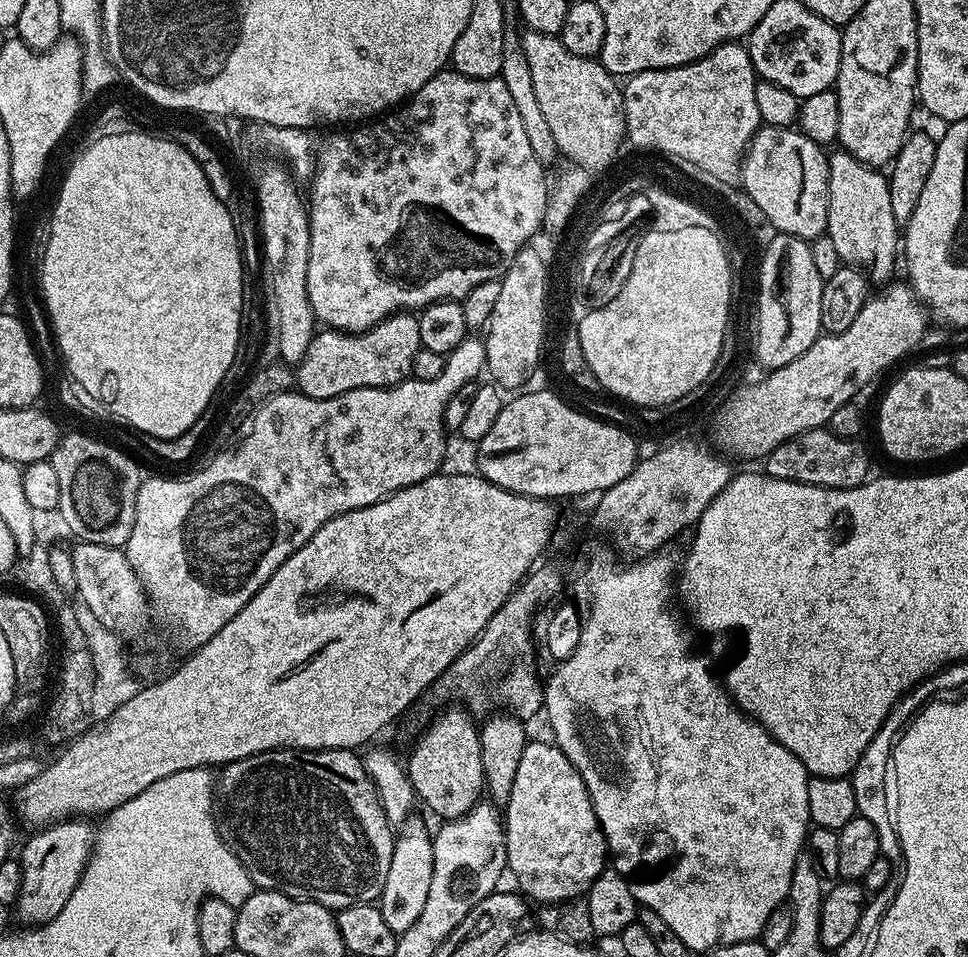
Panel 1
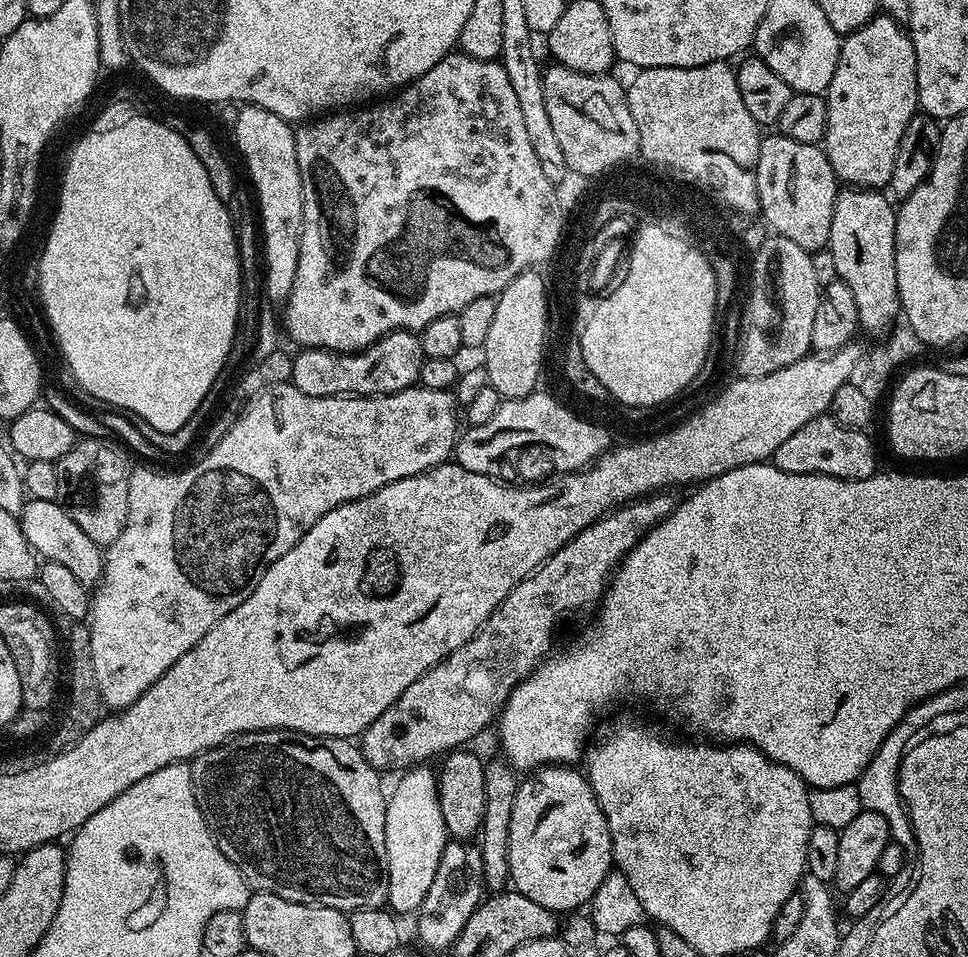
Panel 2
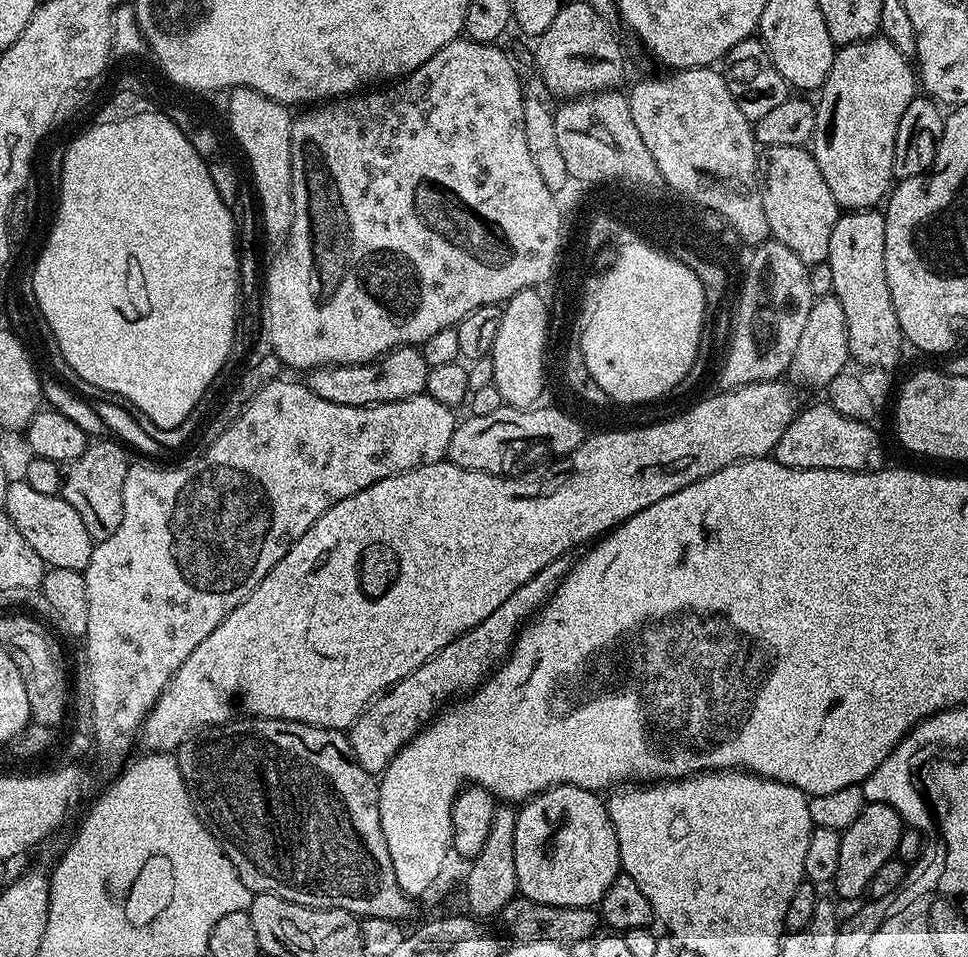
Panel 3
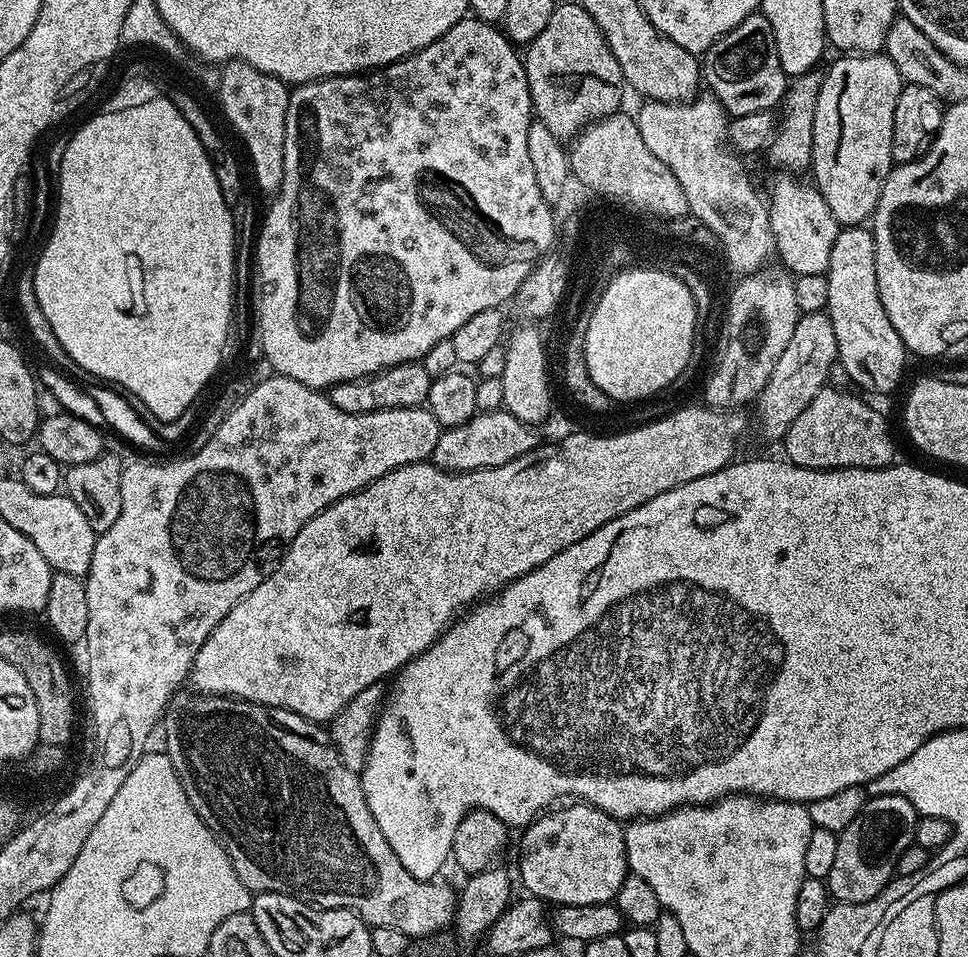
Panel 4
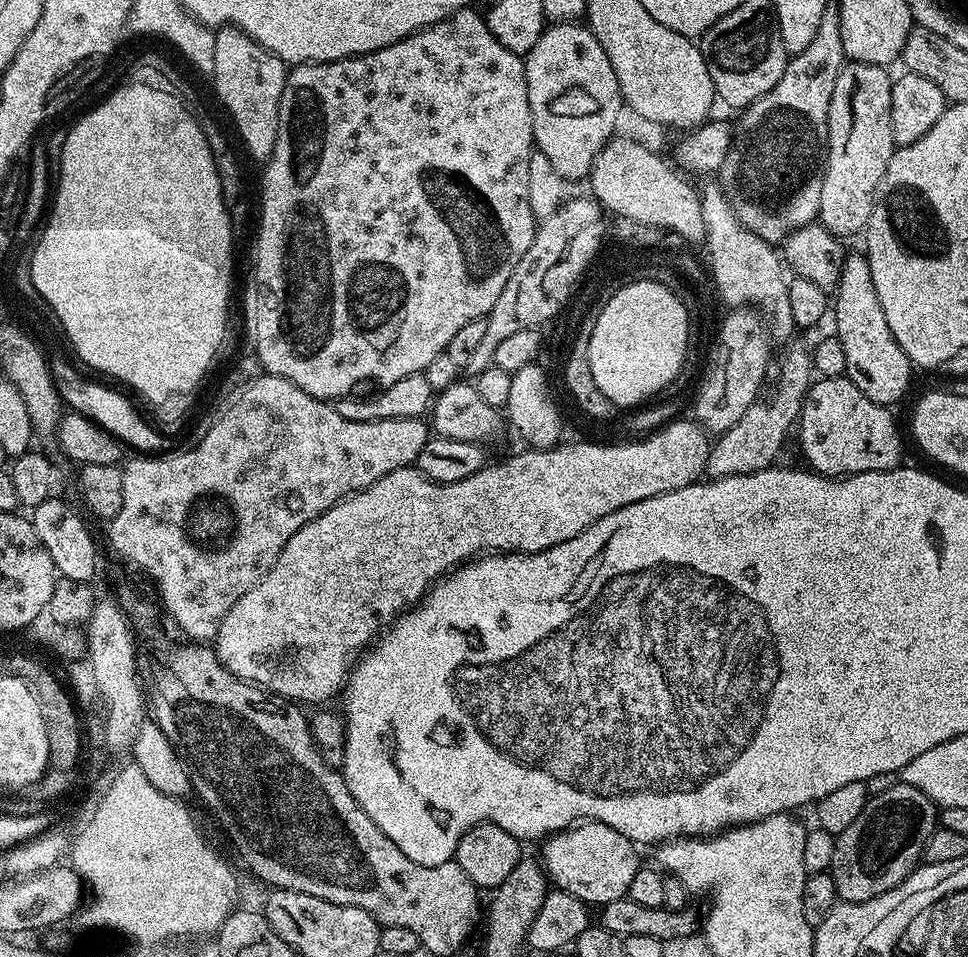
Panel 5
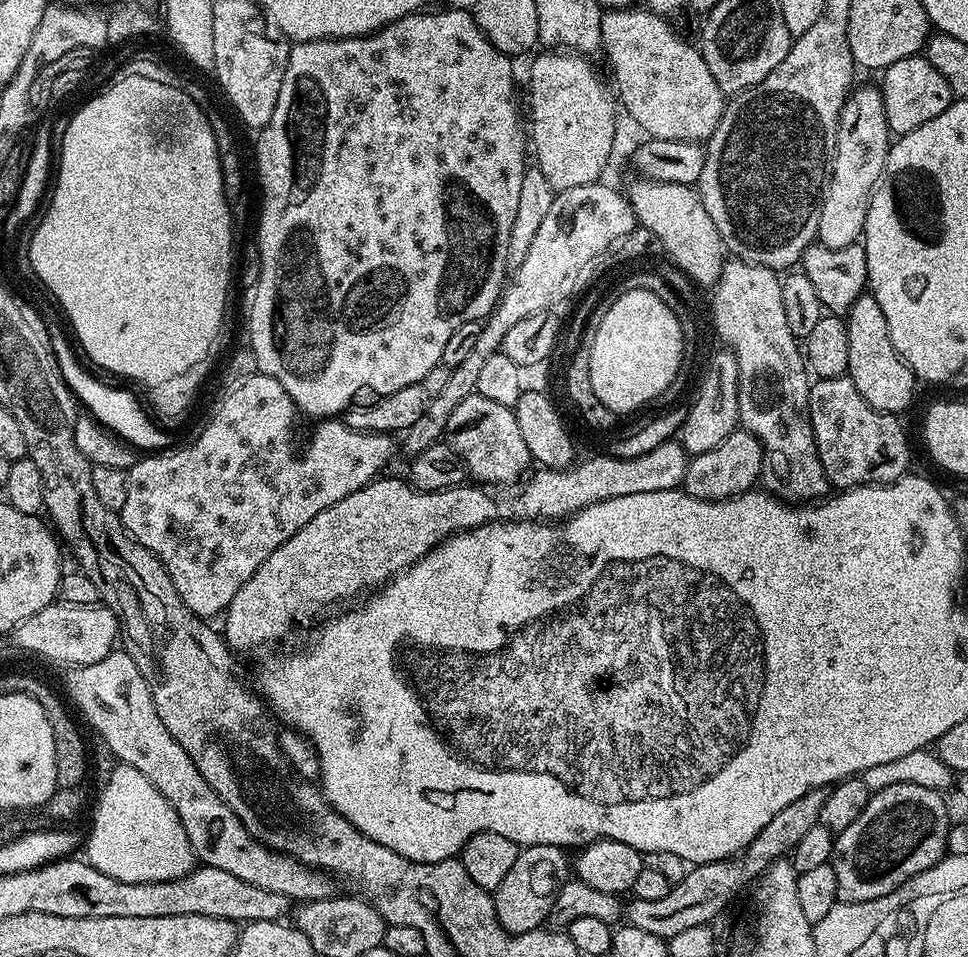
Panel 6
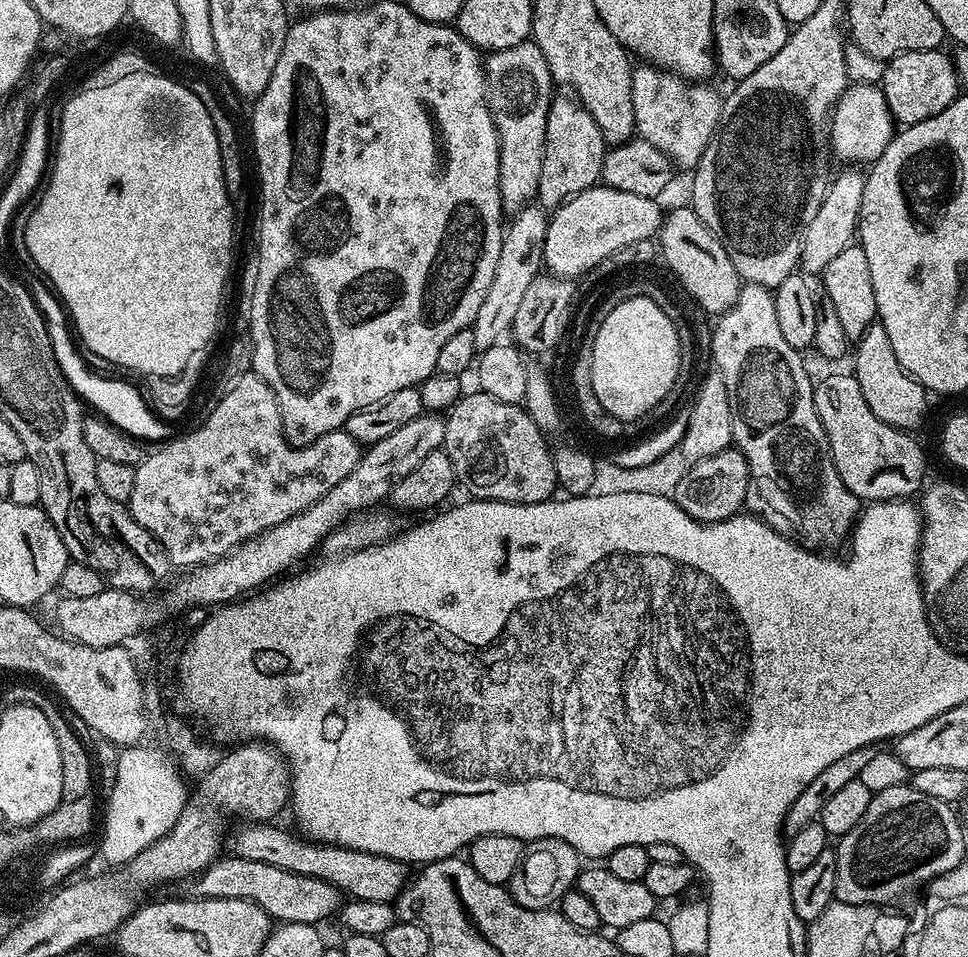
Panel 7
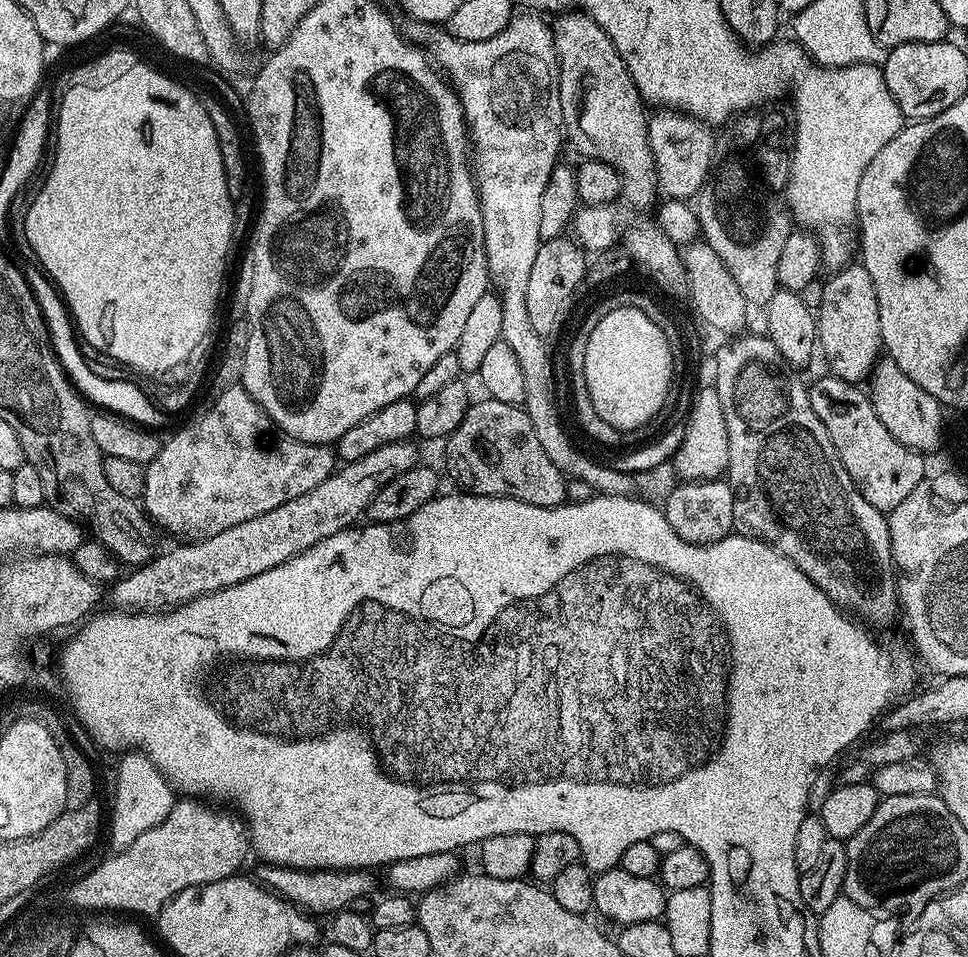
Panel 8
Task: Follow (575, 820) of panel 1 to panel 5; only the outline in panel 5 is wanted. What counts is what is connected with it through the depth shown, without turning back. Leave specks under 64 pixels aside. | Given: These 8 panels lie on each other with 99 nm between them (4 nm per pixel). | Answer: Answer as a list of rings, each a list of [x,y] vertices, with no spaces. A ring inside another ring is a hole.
[[[596,820],[580,822],[563,832],[554,832],[543,841],[542,847],[542,867],[547,879],[559,891],[574,894],[574,898],[589,906],[602,906],[627,896],[634,874],[638,874],[642,867],[642,860],[636,853],[639,852],[637,845],[626,838],[626,834],[618,834],[618,830]]]

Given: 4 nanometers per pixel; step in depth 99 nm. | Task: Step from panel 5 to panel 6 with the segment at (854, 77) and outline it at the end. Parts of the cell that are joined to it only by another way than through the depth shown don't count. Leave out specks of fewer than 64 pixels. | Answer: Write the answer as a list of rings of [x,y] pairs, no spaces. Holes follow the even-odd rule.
[[[853,87],[840,111],[836,150],[824,189],[822,214],[818,218],[816,235],[824,247],[849,248],[863,237],[872,192],[886,166],[889,147],[890,133],[879,87]]]

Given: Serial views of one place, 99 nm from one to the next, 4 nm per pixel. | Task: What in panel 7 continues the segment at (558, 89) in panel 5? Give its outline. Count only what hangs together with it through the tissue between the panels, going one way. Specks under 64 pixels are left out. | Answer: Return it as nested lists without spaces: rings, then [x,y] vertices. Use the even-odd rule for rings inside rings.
[[[568,94],[563,95],[553,99],[546,118],[542,174],[538,174],[538,190],[535,194],[535,199],[545,210],[560,208],[570,198],[588,188],[597,187],[606,151],[604,135],[598,130],[594,118],[590,118],[579,100]]]

